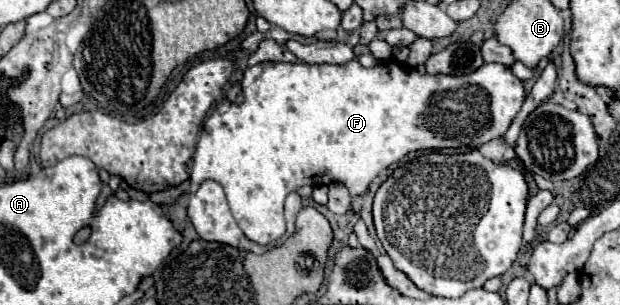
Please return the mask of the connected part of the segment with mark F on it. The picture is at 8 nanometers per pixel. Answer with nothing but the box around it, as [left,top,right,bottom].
[190,58,524,244]

